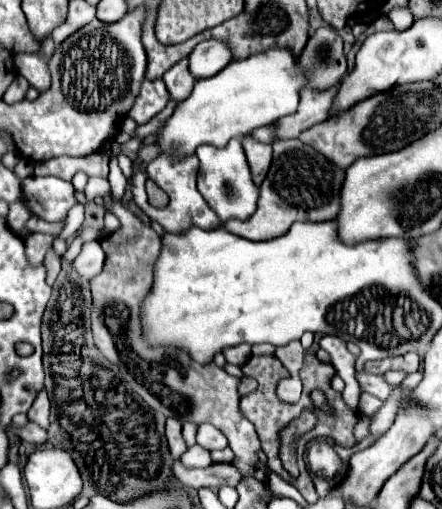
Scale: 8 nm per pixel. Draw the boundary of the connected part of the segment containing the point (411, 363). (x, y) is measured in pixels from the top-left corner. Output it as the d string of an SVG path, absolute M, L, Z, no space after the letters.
M406 353L402 357L390 357L390 359L384 359L384 361L370 361L366 365L378 365L378 375L386 373L390 369L400 369L400 371L412 373L420 367L420 357L418 357L418 353Z

